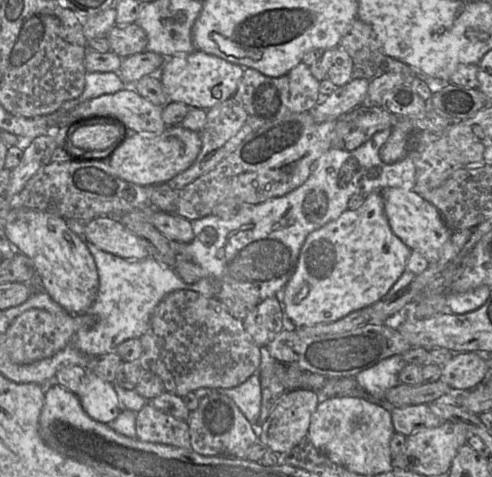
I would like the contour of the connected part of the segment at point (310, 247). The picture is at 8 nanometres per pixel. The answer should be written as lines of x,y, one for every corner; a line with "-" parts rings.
380,191
369,193
365,196
363,204
356,210
347,209
337,219
327,223
323,227
312,231
306,237
297,261
296,269
282,291
282,300
285,316
296,328
308,327
317,324
332,323
342,319
350,313
369,307
384,298
394,283
406,270
406,264
411,250
391,230
384,212
383,198

